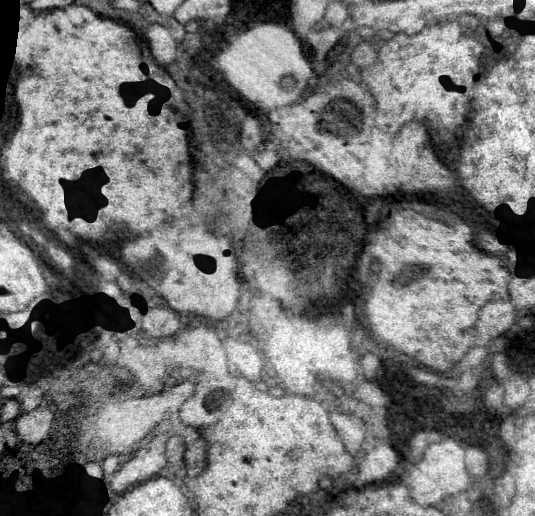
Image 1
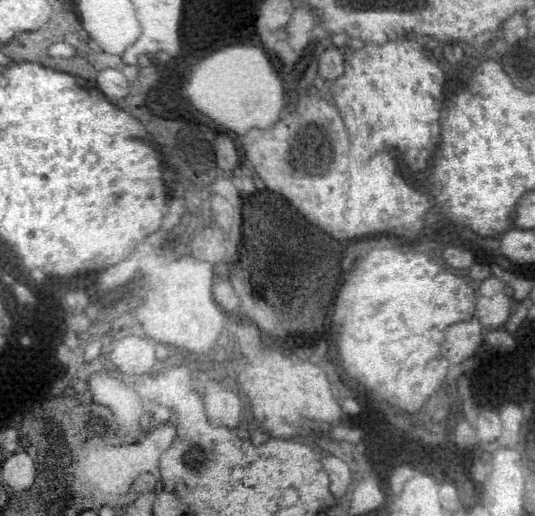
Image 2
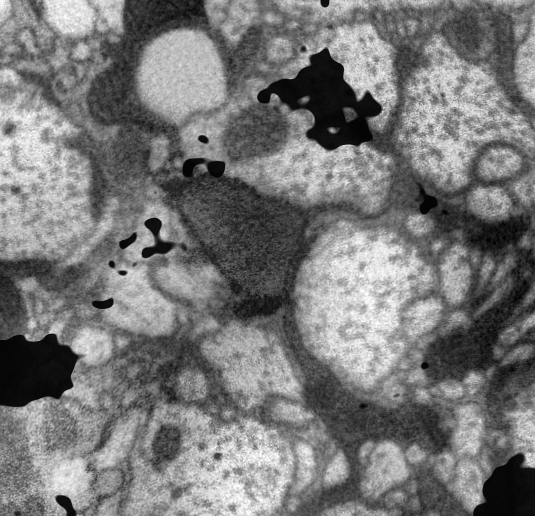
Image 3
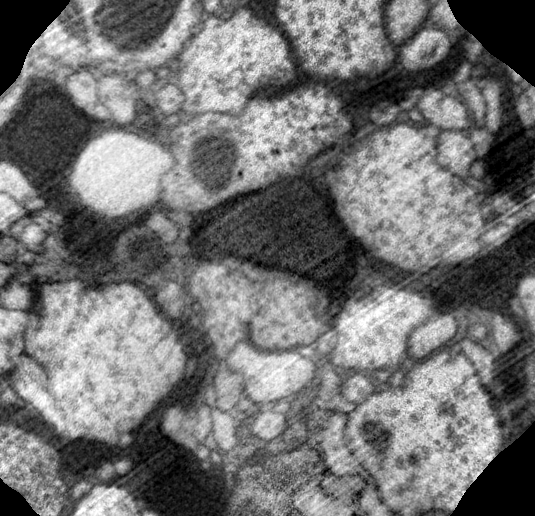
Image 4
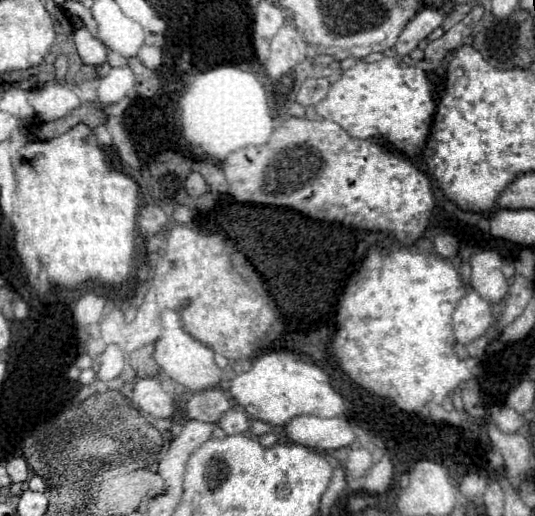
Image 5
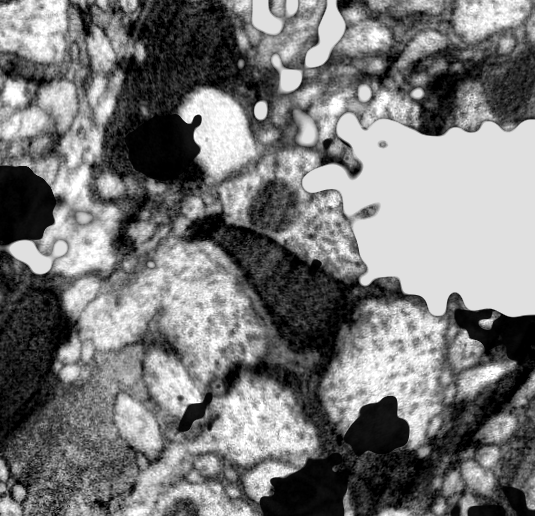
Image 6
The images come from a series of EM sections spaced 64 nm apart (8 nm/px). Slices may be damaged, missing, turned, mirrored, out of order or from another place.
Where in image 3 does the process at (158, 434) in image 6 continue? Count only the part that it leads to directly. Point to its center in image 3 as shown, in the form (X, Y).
(95, 346)

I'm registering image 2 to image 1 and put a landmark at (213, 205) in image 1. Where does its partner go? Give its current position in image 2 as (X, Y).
(197, 224)

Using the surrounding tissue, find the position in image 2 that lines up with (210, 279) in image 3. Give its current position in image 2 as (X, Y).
(256, 300)

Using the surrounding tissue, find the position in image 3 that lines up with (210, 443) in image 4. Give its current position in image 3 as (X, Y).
(47, 322)

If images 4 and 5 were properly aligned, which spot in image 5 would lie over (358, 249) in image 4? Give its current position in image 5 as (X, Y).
(330, 327)

